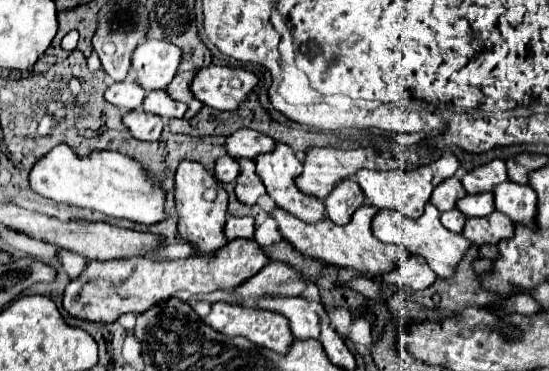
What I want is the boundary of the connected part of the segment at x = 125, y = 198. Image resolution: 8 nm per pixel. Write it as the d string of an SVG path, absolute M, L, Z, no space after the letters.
M56 145L34 165L30 185L34 193L54 199L56 203L94 209L110 217L122 217L142 225L154 225L166 219L166 189L150 177L142 163L116 151L98 151L92 153L92 157L78 157L68 145Z

